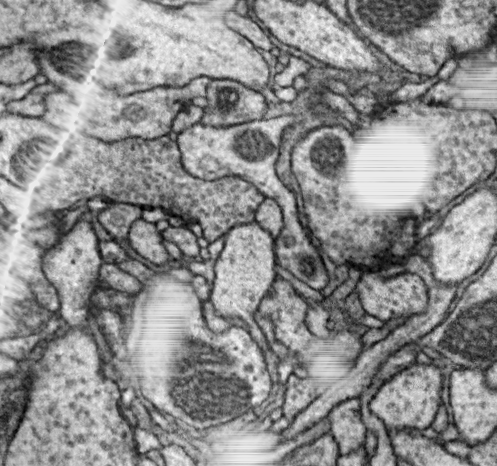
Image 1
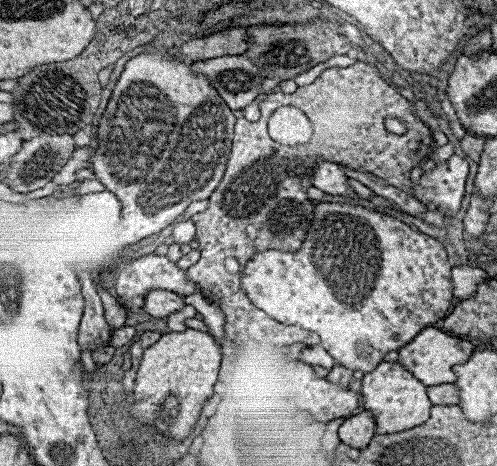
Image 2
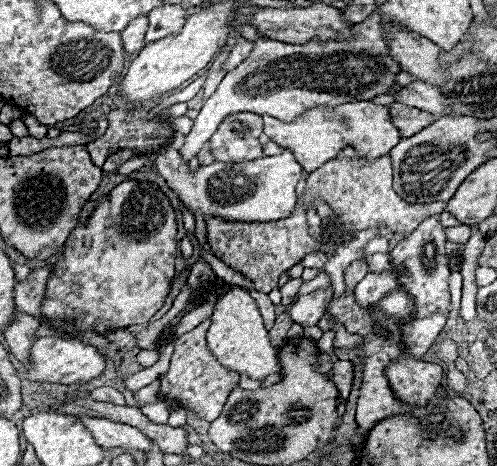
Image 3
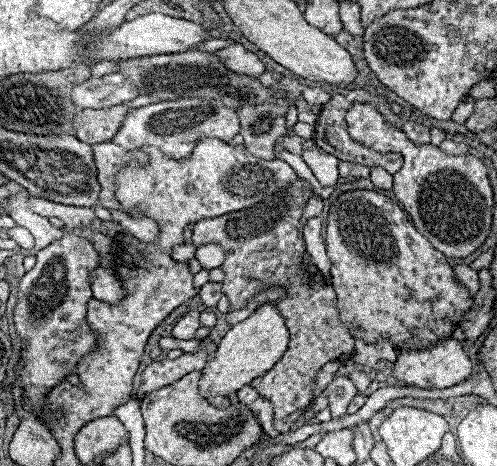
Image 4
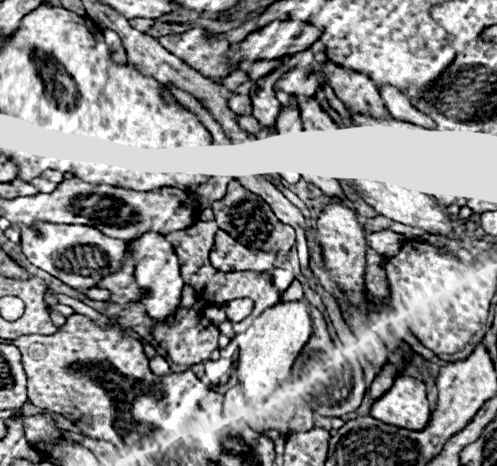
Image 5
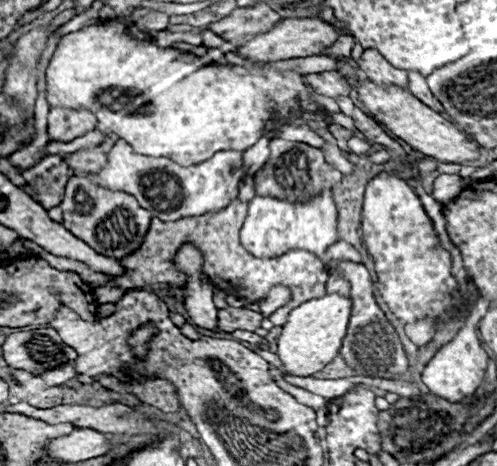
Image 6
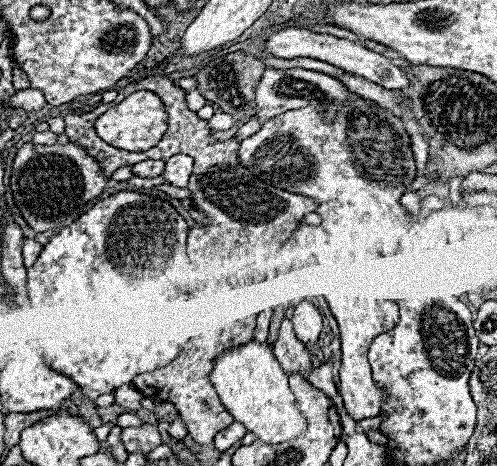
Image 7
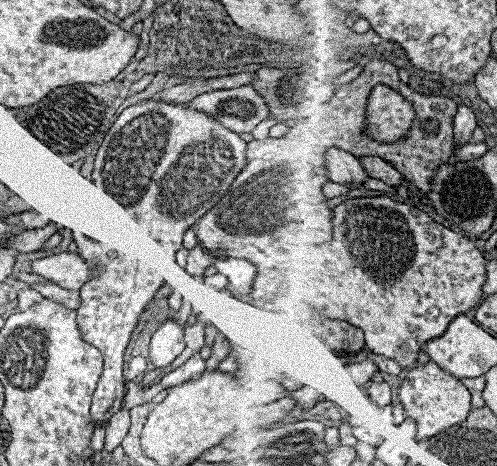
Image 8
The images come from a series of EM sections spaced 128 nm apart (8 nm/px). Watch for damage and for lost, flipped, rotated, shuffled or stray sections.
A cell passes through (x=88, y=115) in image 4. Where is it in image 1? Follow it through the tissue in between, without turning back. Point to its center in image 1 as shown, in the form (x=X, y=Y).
(x=34, y=106)

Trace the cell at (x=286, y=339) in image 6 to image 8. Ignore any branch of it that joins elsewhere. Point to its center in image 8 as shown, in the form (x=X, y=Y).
(x=180, y=429)

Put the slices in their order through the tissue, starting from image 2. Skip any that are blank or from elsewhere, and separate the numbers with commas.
2, 8, 7, 4, 3, 1, 6, 5

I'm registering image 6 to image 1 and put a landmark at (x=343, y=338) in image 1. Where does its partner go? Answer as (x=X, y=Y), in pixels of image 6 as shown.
(x=410, y=421)

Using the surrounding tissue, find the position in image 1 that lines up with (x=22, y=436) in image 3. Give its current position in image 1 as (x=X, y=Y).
(x=450, y=379)

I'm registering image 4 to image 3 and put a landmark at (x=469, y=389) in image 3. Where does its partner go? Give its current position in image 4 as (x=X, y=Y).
(x=18, y=400)

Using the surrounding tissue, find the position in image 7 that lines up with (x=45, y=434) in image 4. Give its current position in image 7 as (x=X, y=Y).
(x=427, y=456)

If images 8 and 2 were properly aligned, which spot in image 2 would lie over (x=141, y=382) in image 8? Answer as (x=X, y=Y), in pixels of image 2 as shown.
(x=131, y=322)

